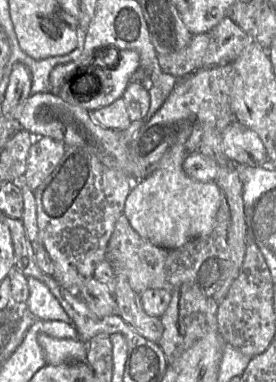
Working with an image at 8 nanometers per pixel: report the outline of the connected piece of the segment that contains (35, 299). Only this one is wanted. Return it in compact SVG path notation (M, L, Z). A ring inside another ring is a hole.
M27 276L29 297L24 304L30 315L36 319L61 320L72 324L72 321L58 299L42 281Z

